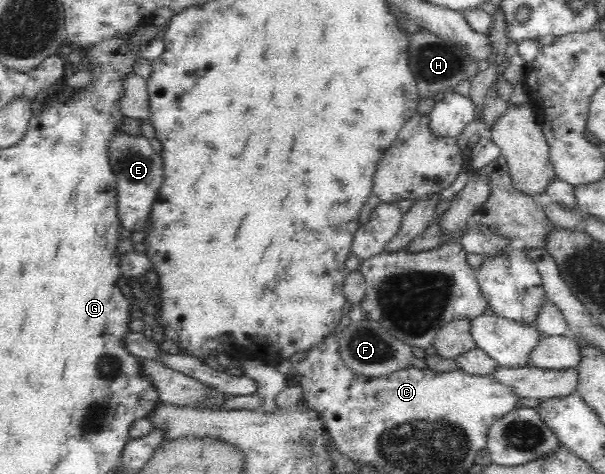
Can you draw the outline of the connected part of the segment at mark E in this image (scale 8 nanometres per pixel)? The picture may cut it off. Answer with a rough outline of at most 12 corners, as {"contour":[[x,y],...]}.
{"contour":[[143,136],[110,143],[119,220],[142,231],[163,185],[162,157]]}

